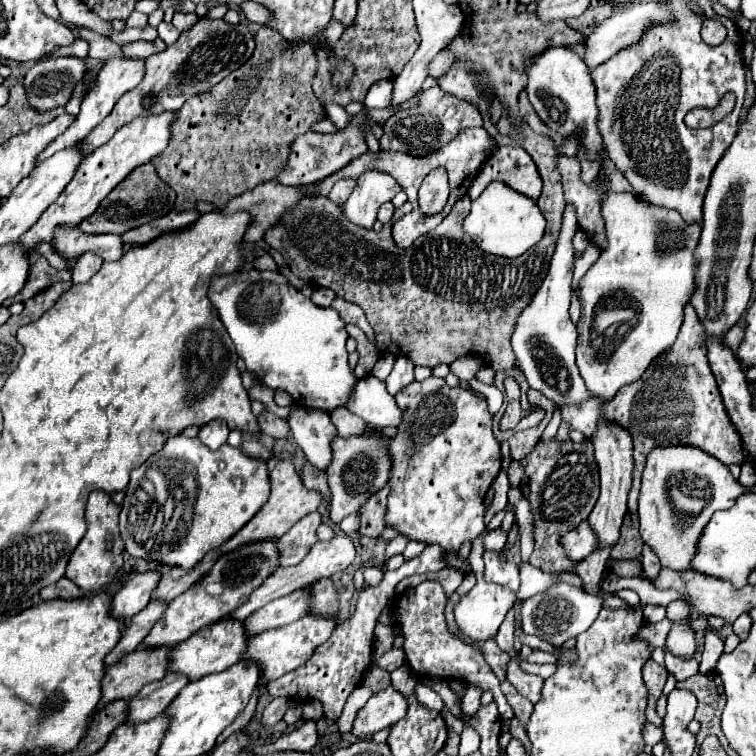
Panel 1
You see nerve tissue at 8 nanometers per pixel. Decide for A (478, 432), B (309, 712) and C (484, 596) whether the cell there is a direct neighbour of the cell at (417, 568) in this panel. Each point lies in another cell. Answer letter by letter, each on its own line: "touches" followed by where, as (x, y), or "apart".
A: touches (439, 545)
B: touches (320, 702)
C: apart

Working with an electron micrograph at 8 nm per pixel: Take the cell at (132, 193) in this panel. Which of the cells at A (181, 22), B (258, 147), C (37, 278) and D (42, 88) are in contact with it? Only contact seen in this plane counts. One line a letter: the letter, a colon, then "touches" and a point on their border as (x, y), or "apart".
A: apart
B: touches (165, 182)
C: apart
D: apart

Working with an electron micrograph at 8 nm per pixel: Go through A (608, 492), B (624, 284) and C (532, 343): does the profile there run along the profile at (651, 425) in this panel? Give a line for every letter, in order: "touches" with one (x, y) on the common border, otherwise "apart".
A: touches (613, 423)
B: touches (652, 360)
C: touches (576, 404)

